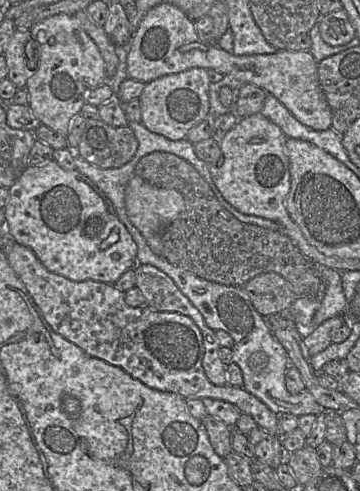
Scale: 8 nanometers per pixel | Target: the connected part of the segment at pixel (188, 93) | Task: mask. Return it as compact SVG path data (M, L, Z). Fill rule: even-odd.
M191 68L179 73L165 75L145 84L139 96L141 123L151 132L177 141L186 138L189 130L200 123L209 113L209 78L204 68Z

